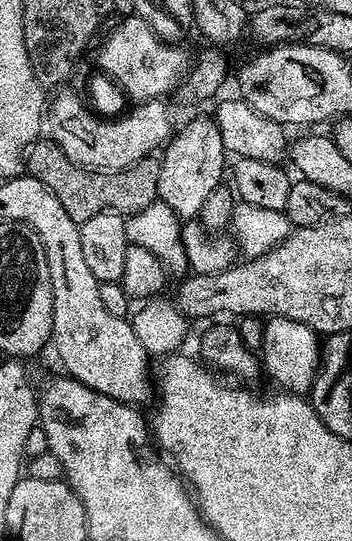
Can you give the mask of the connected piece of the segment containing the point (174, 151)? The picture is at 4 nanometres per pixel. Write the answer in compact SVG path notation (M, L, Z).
M213 116L194 117L182 130L175 132L160 153L160 183L158 200L163 201L179 219L197 218L204 207L204 199L212 195L223 184L222 172L227 172L228 154L224 139L220 139L219 128Z

